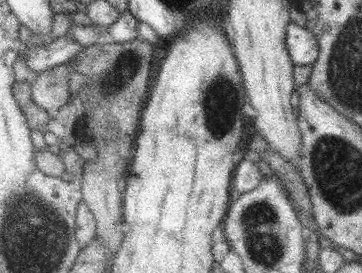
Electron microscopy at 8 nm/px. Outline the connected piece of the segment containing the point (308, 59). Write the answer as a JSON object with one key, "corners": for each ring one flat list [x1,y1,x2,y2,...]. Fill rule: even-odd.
{"corners":[[289,22,285,32,285,47,293,65,312,65,318,58,317,40,307,28]]}

